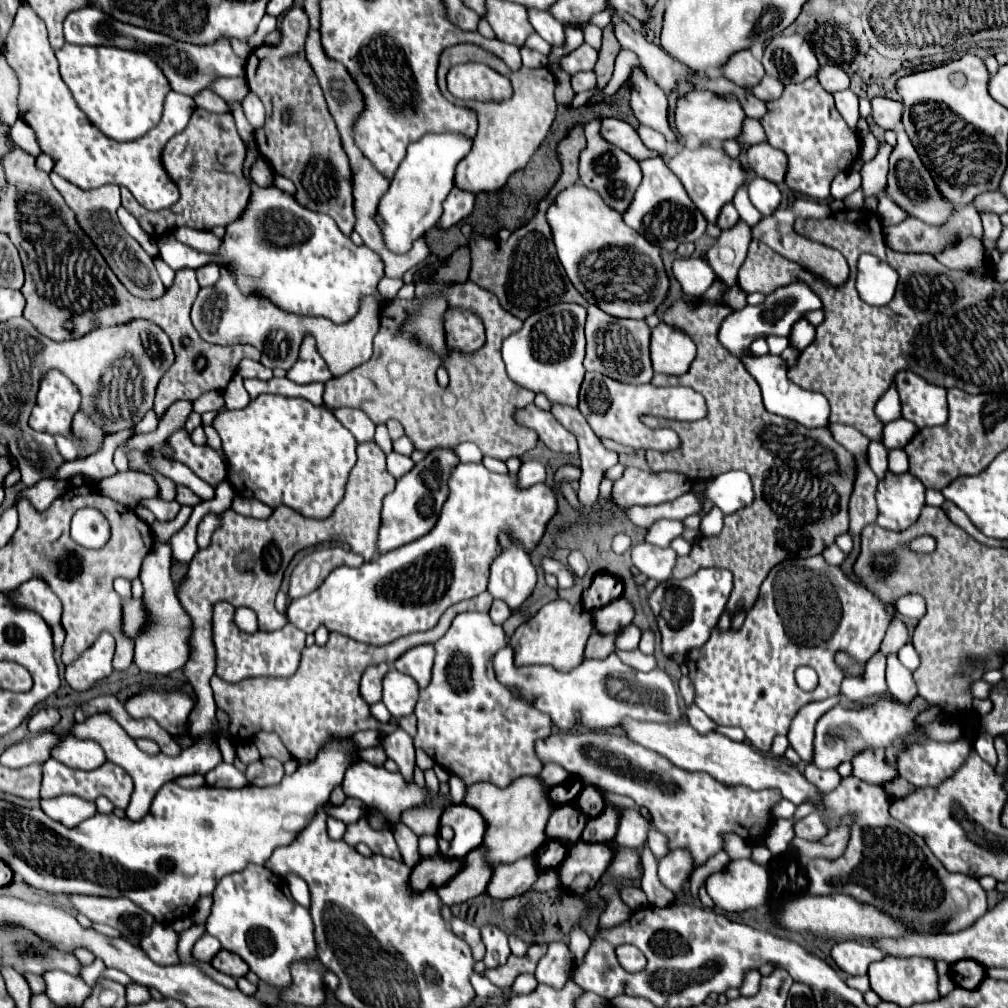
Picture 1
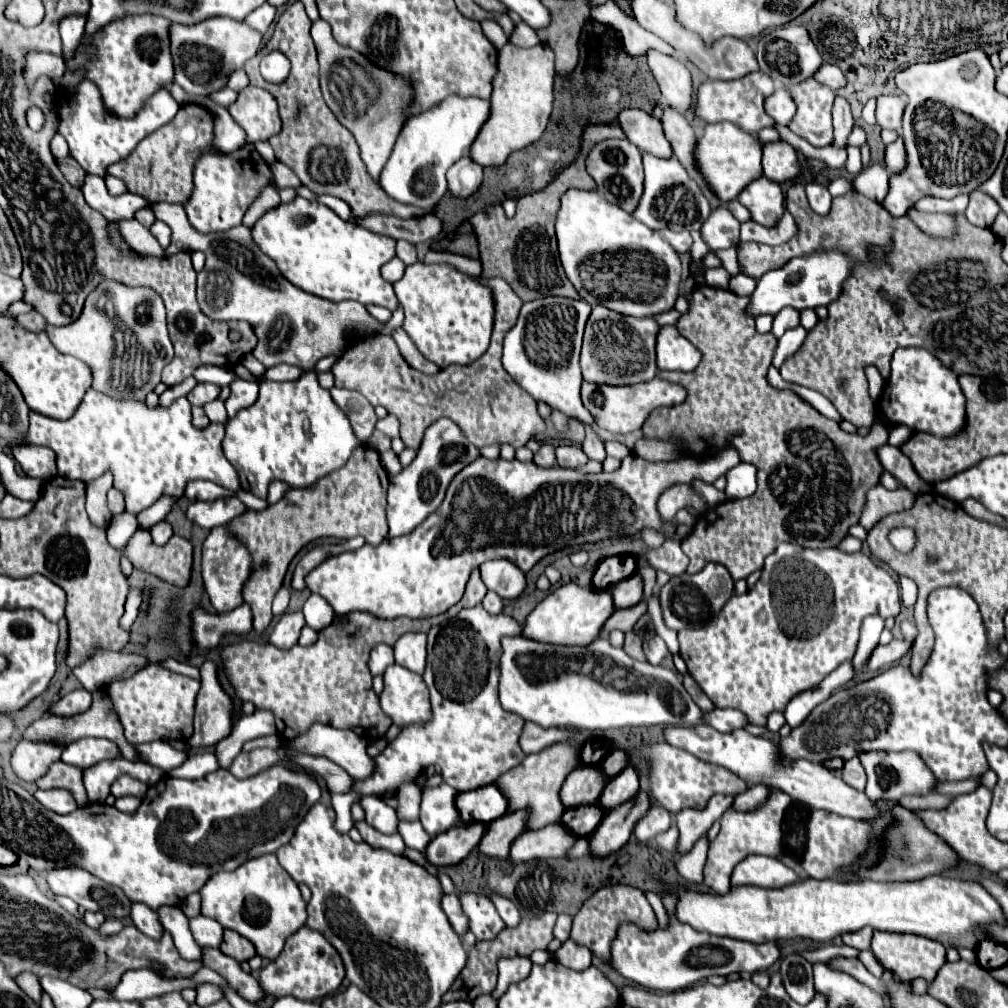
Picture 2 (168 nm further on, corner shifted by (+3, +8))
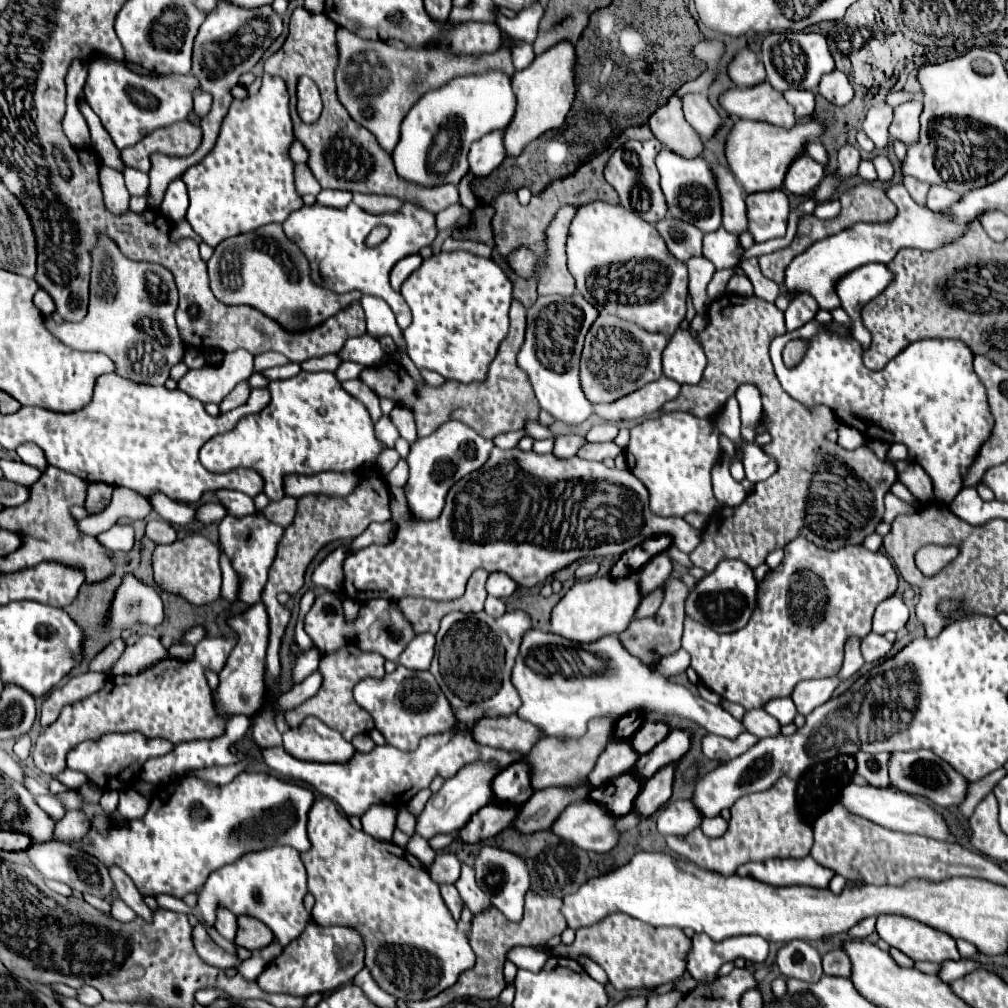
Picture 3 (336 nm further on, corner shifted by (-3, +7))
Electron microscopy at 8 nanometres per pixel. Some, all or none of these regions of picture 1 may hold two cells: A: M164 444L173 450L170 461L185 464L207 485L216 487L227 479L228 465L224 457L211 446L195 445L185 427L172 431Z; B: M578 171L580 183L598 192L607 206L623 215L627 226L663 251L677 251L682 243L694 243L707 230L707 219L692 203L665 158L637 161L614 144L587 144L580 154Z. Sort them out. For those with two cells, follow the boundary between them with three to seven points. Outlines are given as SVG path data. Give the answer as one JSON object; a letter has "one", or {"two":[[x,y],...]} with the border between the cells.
{"A":"one","B":{"two":[[639,161],[638,164],[641,171],[640,184],[634,191],[632,200],[623,214]]}}

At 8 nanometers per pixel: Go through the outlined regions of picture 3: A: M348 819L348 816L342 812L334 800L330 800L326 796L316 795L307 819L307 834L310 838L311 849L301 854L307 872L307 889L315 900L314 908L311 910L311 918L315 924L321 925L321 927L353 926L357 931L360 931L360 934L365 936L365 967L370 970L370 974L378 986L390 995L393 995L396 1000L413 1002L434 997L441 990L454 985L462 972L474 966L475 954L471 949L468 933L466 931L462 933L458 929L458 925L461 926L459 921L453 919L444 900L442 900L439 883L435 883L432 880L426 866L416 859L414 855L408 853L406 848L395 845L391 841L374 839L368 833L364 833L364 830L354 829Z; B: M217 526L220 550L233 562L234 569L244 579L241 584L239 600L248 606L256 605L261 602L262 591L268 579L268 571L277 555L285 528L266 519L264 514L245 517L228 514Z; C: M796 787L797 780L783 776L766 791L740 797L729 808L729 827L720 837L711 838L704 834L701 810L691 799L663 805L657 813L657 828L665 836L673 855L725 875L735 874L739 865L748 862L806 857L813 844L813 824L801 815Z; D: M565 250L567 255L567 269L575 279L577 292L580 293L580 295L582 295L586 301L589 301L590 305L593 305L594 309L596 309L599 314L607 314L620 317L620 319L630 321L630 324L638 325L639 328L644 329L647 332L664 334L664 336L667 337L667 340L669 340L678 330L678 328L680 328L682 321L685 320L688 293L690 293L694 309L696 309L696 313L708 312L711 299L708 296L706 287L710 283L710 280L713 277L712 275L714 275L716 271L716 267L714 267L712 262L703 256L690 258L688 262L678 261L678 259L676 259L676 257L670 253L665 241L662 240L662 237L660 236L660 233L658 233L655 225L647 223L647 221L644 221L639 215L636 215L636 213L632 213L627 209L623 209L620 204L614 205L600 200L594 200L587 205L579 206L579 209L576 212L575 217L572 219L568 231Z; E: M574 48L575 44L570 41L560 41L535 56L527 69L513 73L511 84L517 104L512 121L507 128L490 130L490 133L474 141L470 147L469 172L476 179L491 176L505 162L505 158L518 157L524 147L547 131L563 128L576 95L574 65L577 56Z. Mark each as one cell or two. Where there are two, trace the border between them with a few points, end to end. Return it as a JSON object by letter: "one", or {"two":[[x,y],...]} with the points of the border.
{"A":"one","B":"one","C":{"two":[[700,828],[693,828],[684,836],[676,836],[674,834],[665,836]]},"D":{"two":[[685,262],[688,273],[689,292]]},"E":{"two":[[506,128],[503,134],[503,145],[507,157]]}}

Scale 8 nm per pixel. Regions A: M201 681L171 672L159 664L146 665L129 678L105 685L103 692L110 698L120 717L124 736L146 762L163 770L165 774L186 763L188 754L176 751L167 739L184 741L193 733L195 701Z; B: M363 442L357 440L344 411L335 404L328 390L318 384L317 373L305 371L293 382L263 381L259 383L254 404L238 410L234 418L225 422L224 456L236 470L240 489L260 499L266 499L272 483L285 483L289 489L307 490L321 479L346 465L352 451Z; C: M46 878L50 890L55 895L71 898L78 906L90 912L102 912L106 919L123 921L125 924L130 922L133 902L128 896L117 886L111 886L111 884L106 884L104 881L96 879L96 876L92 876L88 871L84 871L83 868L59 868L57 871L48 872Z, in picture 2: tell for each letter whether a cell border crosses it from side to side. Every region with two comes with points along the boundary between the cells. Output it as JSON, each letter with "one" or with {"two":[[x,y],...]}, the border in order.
{"A":{"two":[[165,740],[163,738],[154,739],[151,742],[140,743],[134,746]]},"B":"one","C":"one"}

